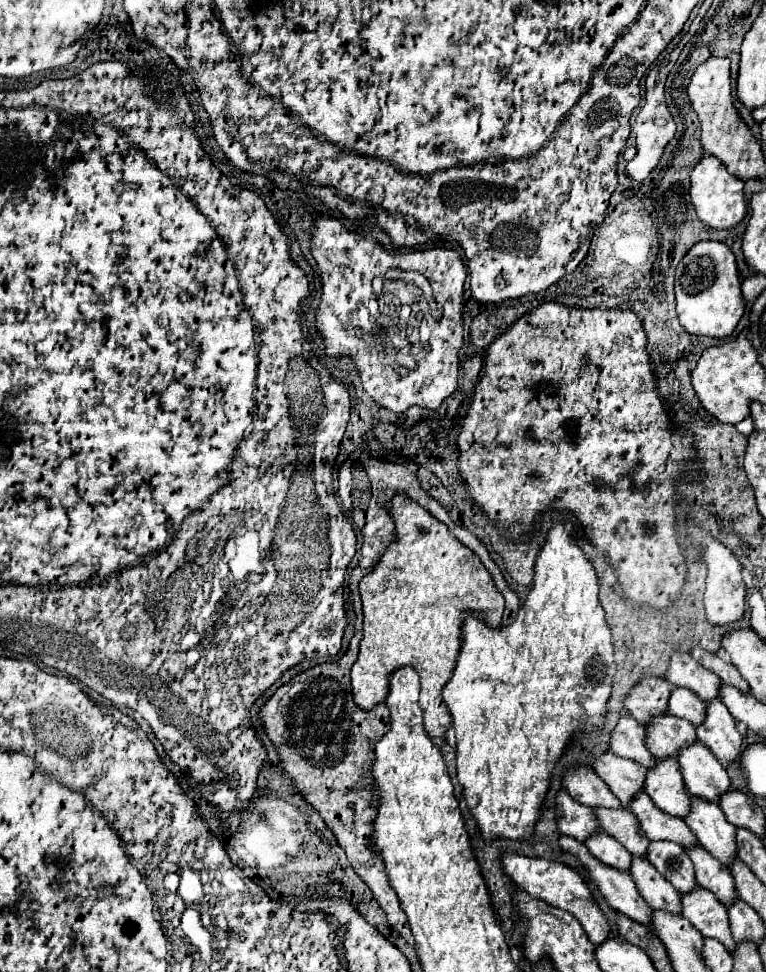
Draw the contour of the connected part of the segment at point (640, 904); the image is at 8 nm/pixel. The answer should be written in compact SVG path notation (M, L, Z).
M560 836L560 848L574 854L584 864L590 880L598 886L598 890L614 910L630 916L632 920L640 920L642 924L650 924L650 906L638 894L634 880L628 872L598 862L582 842L570 836Z

